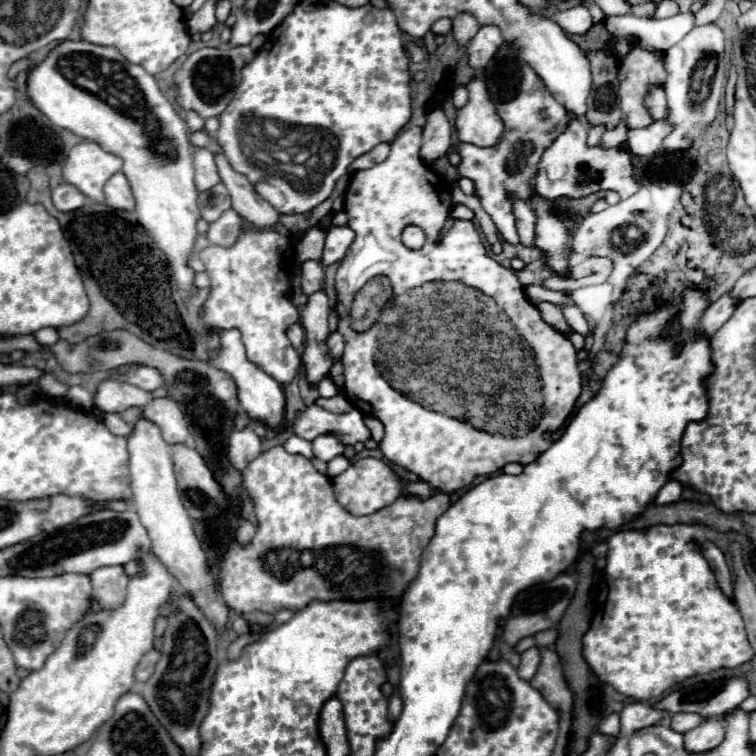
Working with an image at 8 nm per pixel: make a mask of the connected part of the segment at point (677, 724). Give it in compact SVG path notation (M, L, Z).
M676 713L672 715L672 729L678 731L678 733L686 733L698 725L702 725L704 717L702 715L696 715L696 713Z

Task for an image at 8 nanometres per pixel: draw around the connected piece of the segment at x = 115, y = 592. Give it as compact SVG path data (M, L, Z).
M102 567L90 573L92 579L92 599L102 609L114 609L122 605L122 591L126 589L130 577L124 573L124 569L118 567Z

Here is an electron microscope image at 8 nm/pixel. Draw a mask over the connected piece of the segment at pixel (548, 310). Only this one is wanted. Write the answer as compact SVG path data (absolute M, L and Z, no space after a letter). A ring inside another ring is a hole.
M538 303L536 307L538 307L538 311L542 313L542 319L544 319L550 327L554 327L556 331L562 331L562 333L566 333L566 335L572 331L572 329L568 327L564 315L560 313L560 309L558 309L556 305L552 305L552 303Z

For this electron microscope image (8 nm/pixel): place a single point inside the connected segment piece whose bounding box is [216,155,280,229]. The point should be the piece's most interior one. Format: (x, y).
(246, 202)

